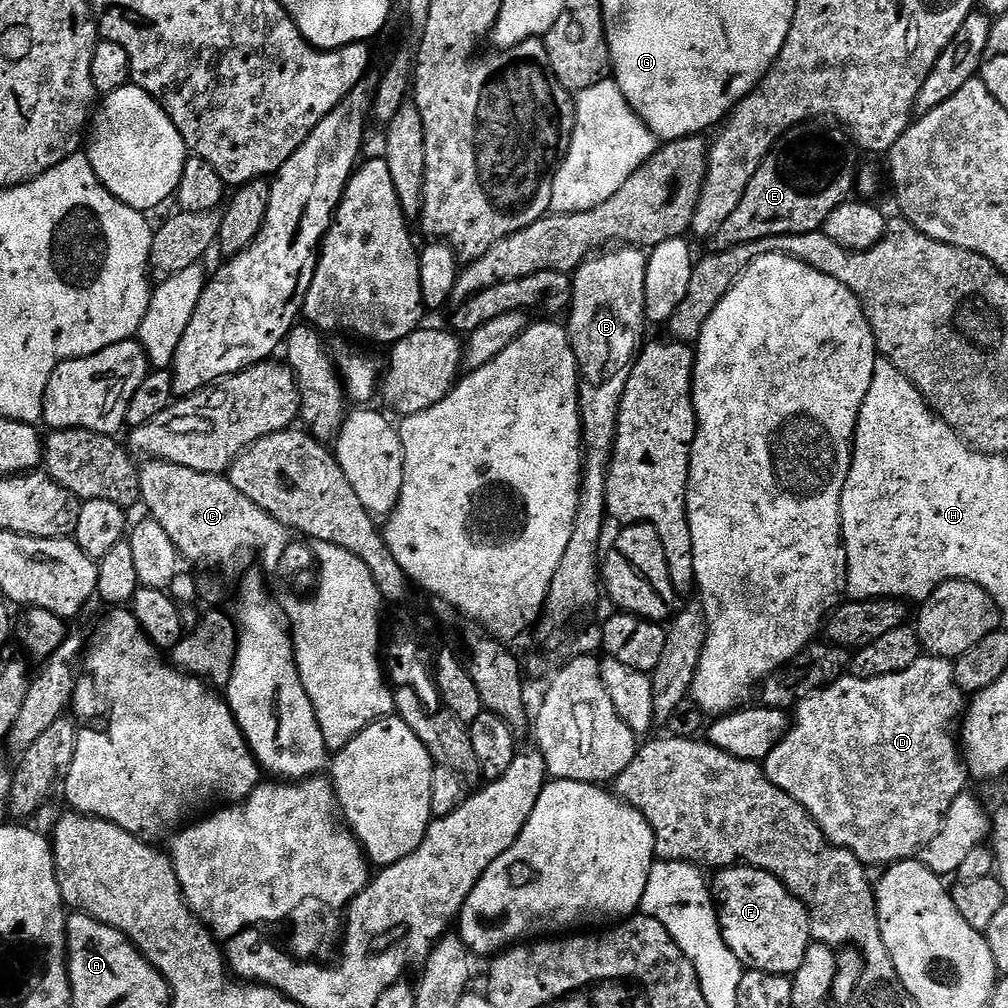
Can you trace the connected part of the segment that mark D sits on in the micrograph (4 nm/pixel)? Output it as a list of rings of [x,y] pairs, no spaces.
[[[931,654],[921,655],[920,659],[915,660],[909,668],[903,668],[901,672],[885,672],[883,674],[872,674],[869,675],[869,680],[863,680],[860,676],[850,676],[851,674],[844,674],[839,678],[833,679],[831,682],[828,682],[828,685],[825,688],[820,688],[817,692],[812,692],[808,697],[801,699],[799,703],[796,704],[794,708],[794,723],[789,727],[788,733],[784,735],[784,739],[777,744],[775,750],[768,755],[768,759],[763,761],[762,767],[764,773],[770,778],[770,782],[774,786],[778,786],[786,794],[790,794],[795,800],[800,803],[807,812],[814,818],[814,822],[818,822],[818,826],[826,834],[826,838],[832,844],[836,844],[839,848],[845,848],[850,850],[855,854],[855,856],[860,859],[861,864],[865,866],[871,866],[871,864],[884,864],[883,866],[891,866],[901,860],[907,860],[909,858],[915,857],[917,853],[921,851],[925,846],[932,842],[936,836],[939,834],[939,830],[944,826],[944,821],[947,818],[948,811],[951,808],[951,804],[955,802],[955,799],[959,795],[962,795],[966,792],[968,780],[970,781],[970,773],[964,763],[964,757],[962,755],[961,745],[958,743],[957,737],[954,735],[954,728],[952,732],[952,723],[959,721],[961,719],[962,713],[966,708],[966,696],[965,693],[961,692],[960,688],[956,684],[956,679],[954,678],[954,664],[951,659],[934,656]]]

